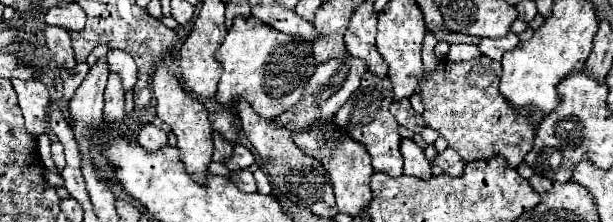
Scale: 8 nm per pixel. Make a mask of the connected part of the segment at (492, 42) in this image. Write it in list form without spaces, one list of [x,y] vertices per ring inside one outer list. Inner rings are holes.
[[[508,32],[508,34],[502,36],[502,38],[482,38],[480,44],[478,44],[478,48],[480,48],[480,52],[482,52],[484,56],[492,56],[492,58],[500,60],[500,58],[504,56],[504,52],[508,52],[508,50],[514,48],[516,44],[520,44],[518,34]]]

